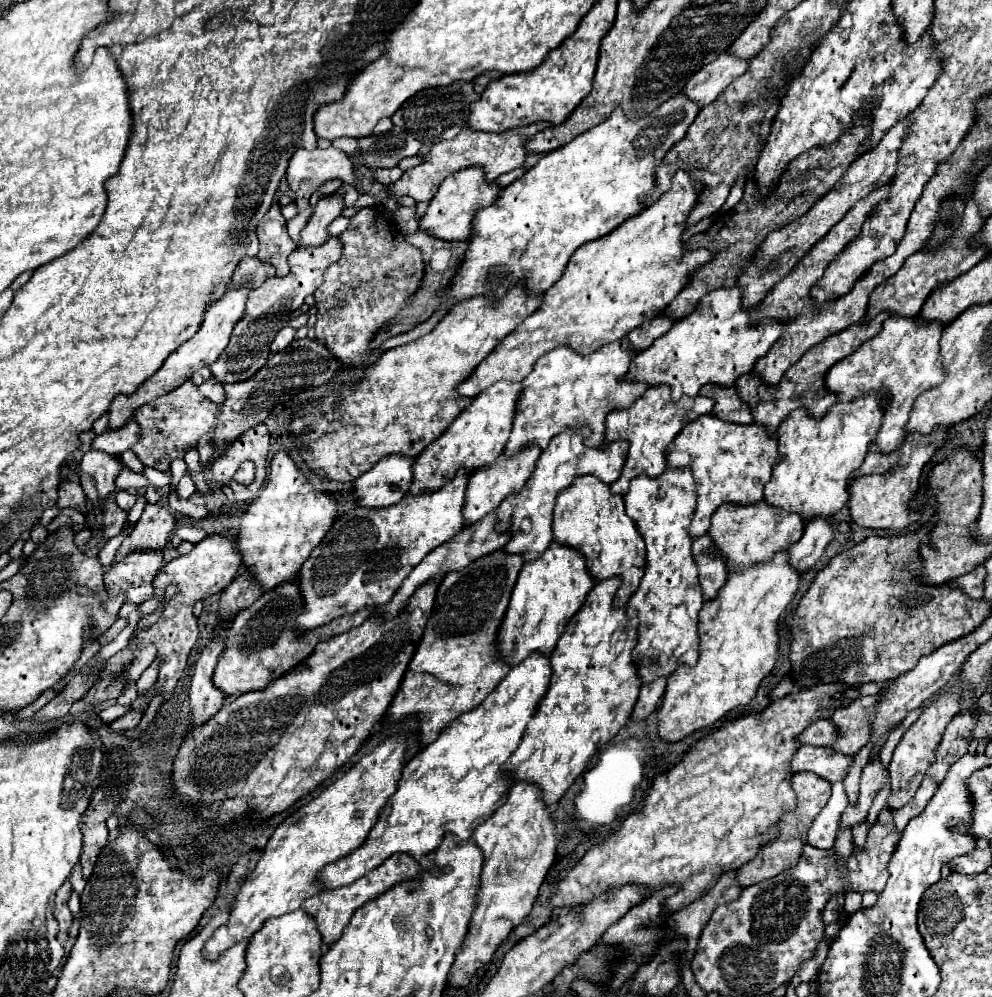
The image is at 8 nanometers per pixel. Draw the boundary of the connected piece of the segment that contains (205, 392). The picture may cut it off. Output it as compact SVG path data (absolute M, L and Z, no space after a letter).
M214 378L206 380L204 384L200 384L200 386L198 386L198 390L200 390L200 394L202 394L202 396L206 396L206 398L208 398L210 402L214 402L214 404L222 404L222 402L224 402L224 398L226 398L224 388L222 388Z

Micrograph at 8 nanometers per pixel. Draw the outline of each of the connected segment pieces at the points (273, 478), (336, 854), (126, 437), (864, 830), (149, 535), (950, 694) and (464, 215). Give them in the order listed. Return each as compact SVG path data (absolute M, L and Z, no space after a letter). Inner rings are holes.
M280 448L270 462L268 482L262 494L250 502L238 534L238 550L242 552L244 566L254 572L264 590L272 590L280 582L292 580L310 556L312 548L328 534L336 520L338 502L330 492L310 488L310 480L290 458L286 448Z
M408 730L390 734L370 754L362 756L350 770L346 770L342 778L334 780L316 798L284 818L284 822L268 840L256 868L242 884L230 920L226 922L226 926L218 928L206 942L204 956L208 960L216 960L216 956L220 956L236 942L250 938L256 930L262 928L268 918L288 914L300 908L306 898L322 892L318 876L320 870L364 844L368 832L378 820L380 810L396 792L406 764L408 738Z
M128 420L124 428L108 428L104 434L98 434L92 440L92 448L102 450L110 456L120 456L124 450L130 450L140 438L140 428L134 420Z
M862 822L862 824L858 824L858 826L852 828L852 836L854 836L852 842L854 842L856 848L864 848L864 842L866 842L866 834L868 834L868 830L870 830L868 822Z
M148 504L136 522L132 534L122 542L122 546L116 552L114 560L120 560L132 550L162 550L170 538L170 534L176 528L176 518L172 514L164 514L160 522L160 504Z
M952 688L946 694L942 694L940 698L936 698L922 714L920 718L906 730L906 734L902 736L900 744L894 750L892 762L888 766L890 772L890 784L892 784L892 794L886 802L888 808L900 808L904 806L904 802L910 802L912 796L916 794L922 778L926 776L926 768L934 758L934 748L942 738L944 726L956 716L956 712L960 710L960 702L962 702L962 688Z
M480 166L464 168L464 170L448 176L440 184L438 192L430 200L430 206L428 206L426 214L420 218L420 228L424 228L428 234L432 234L436 238L442 238L442 240L448 240L448 242L468 240L470 230L472 230L472 220L474 220L476 212L494 204L500 190L502 190L502 186L486 180L486 172Z

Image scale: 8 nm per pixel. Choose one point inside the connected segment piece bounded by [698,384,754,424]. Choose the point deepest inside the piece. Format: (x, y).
(728, 406)

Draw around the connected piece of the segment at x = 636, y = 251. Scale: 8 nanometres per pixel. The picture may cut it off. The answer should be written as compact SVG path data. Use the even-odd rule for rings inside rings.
M676 172L672 178L672 186L660 200L656 200L652 206L644 208L640 214L628 218L624 224L614 228L608 236L602 236L594 242L588 242L580 246L572 256L570 262L562 274L562 278L546 290L544 302L536 310L536 314L528 316L512 334L508 334L494 352L488 354L484 362L478 364L476 372L468 380L464 380L458 390L464 396L478 396L482 390L492 386L498 380L524 380L534 362L544 356L546 352L554 350L560 344L570 344L580 354L590 354L592 350L610 344L614 340L624 338L632 328L644 324L646 320L652 320L664 312L664 308L674 300L674 296L688 284L688 276L700 268L700 264L706 264L712 260L712 252L708 248L696 248L688 250L684 248L684 232L688 228L688 214L692 212L692 206L696 206L696 200L702 192L702 184L690 176L690 172Z

